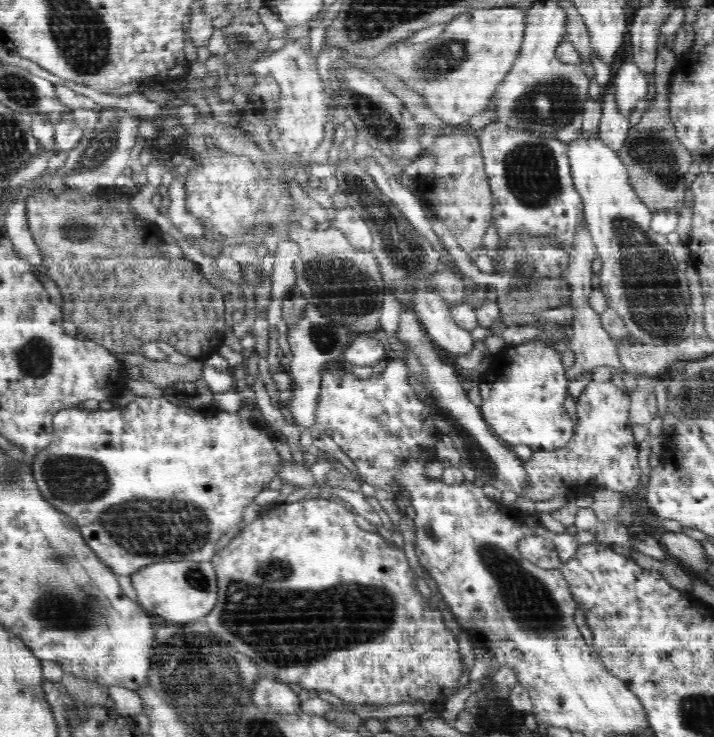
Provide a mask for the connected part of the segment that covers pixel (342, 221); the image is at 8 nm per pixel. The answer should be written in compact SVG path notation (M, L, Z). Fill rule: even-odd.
M350 206L337 209L332 226L342 231L356 249L372 249L372 233L366 221Z

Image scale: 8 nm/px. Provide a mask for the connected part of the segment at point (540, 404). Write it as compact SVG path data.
M531 340L523 342L522 344L506 346L502 350L502 363L499 368L492 368L490 371L484 373L484 376L479 383L479 390L482 396L482 404L480 404L480 411L484 421L490 426L494 435L498 436L504 443L510 445L526 444L533 452L552 452L555 449L562 448L569 441L571 441L574 434L574 420L570 418L567 411L564 408L564 402L568 392L568 386L570 381L566 379L567 375L564 371L564 364L562 363L561 352L556 351L553 347L550 347L553 342L542 341L542 340Z

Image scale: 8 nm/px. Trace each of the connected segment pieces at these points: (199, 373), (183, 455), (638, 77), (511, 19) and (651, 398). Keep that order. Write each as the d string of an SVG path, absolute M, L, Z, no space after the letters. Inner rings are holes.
M140 353L116 354L120 362L128 366L138 366L142 377L148 382L154 382L158 388L166 390L176 381L195 382L198 378L203 378L203 366L201 360L192 360L184 365L164 362L154 362L142 358Z
M138 396L134 402L125 407L115 407L112 410L94 410L88 412L81 406L60 410L53 417L52 442L41 454L34 458L32 469L33 478L42 496L62 514L67 514L80 529L80 535L92 549L92 552L117 576L131 576L144 566L156 564L160 560L178 562L188 559L192 562L211 562L215 555L215 544L243 521L244 508L254 502L254 498L268 487L274 478L278 478L281 464L272 436L262 429L253 426L253 420L243 418L241 414L220 412L216 416L207 417L201 409L192 410L178 407L163 396L150 398Z
M633 61L624 62L622 66L616 72L613 79L614 91L616 91L616 105L618 105L618 111L625 117L628 117L633 111L633 108L640 102L646 100L648 96L648 76L644 74L644 71L640 70Z
M494 6L472 10L468 14L454 18L440 38L415 45L405 44L401 39L396 44L388 46L376 58L372 58L372 61L377 68L396 75L400 81L404 81L404 85L412 87L416 93L422 95L430 114L441 118L446 124L469 122L474 114L480 114L488 109L496 86L506 78L508 70L514 67L523 44L524 16L525 11L516 7Z
M639 375L637 376L636 388L628 392L629 404L629 421L633 425L649 425L658 414L658 400L654 393L656 379L654 376Z

